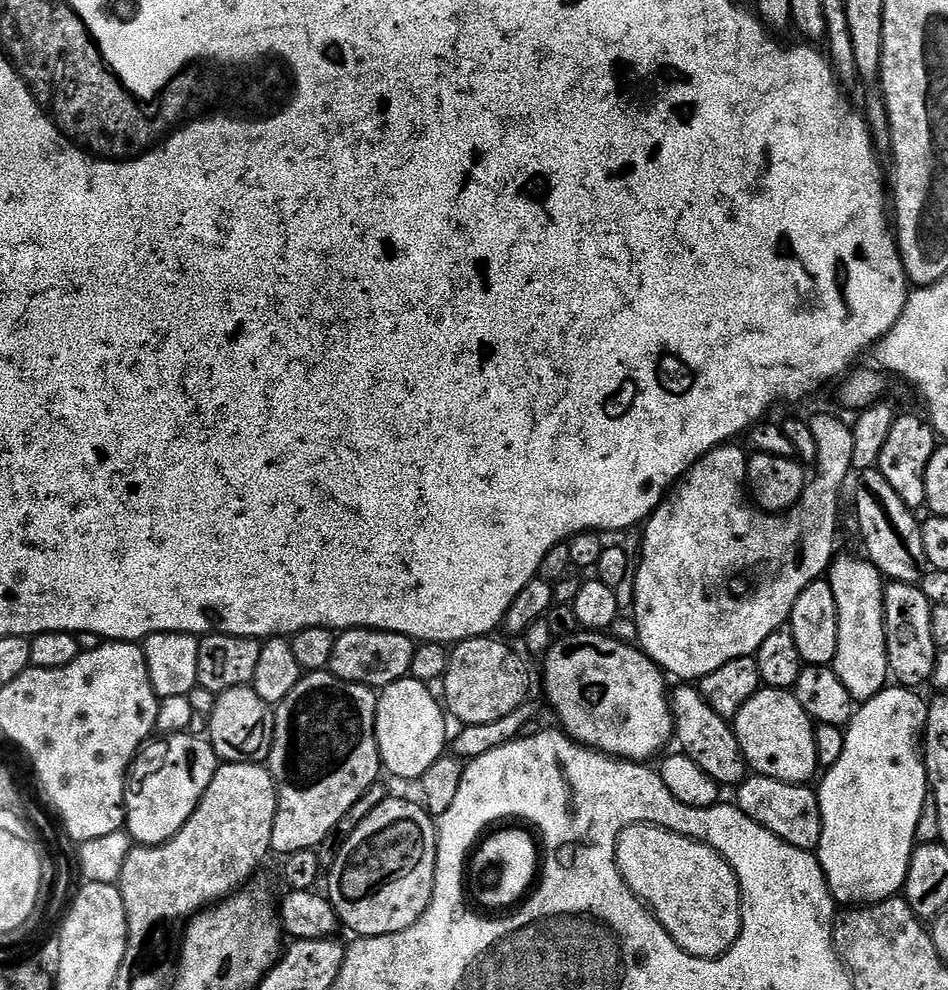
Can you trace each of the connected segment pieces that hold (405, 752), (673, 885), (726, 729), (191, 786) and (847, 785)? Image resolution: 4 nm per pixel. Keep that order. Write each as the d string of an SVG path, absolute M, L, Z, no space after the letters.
M405 678L386 686L377 695L376 745L383 771L387 775L389 772L400 780L419 781L420 776L445 755L450 740L450 732L448 736L448 728L444 725L446 712L441 701L432 697L431 690L427 683Z
M632 824L622 830L616 843L616 865L626 886L651 910L659 924L668 931L670 938L674 938L674 942L678 942L678 946L682 950L686 950L686 954L697 956L703 960L716 960L725 952L729 952L733 942L740 939L740 879L736 877L736 871L710 845L703 844L701 840L694 840L691 836L683 836L665 828L659 828L656 824Z
M680 686L680 689L673 691L670 696L672 705L672 719L674 721L674 740L680 743L679 751L690 757L710 776L714 782L721 786L739 786L746 779L746 761L740 743L736 737L733 725L723 716L719 716L714 709L702 698L699 687Z
M187 731L164 734L157 738L149 739L136 754L136 759L128 767L128 777L124 783L124 822L126 832L133 836L135 843L140 846L165 844L194 814L198 802L206 794L210 782L214 778L218 767L218 757L212 745L205 737L189 736Z
M885 686L877 696L863 701L846 725L842 758L838 758L838 762L823 773L824 781L818 787L822 814L818 859L837 905L881 904L897 895L908 880L908 867L917 847L918 818L922 818L922 806L930 799L922 755L928 704L920 694L903 686Z

